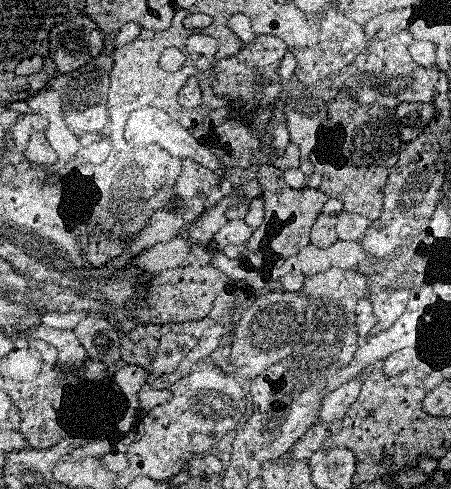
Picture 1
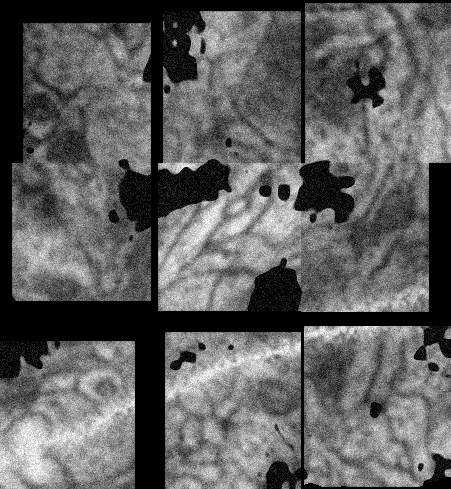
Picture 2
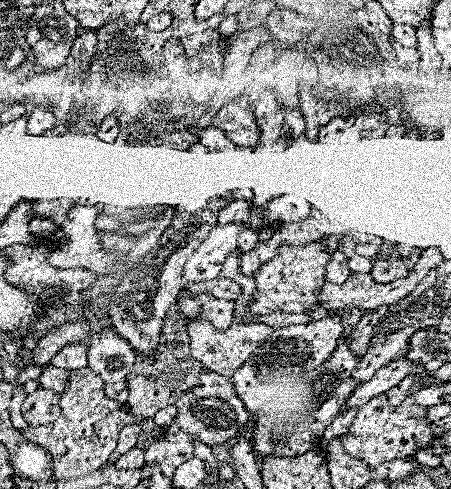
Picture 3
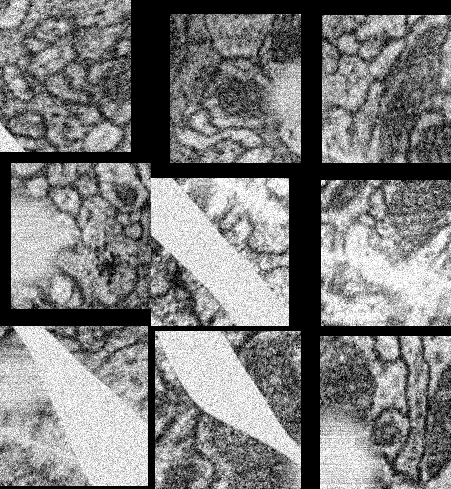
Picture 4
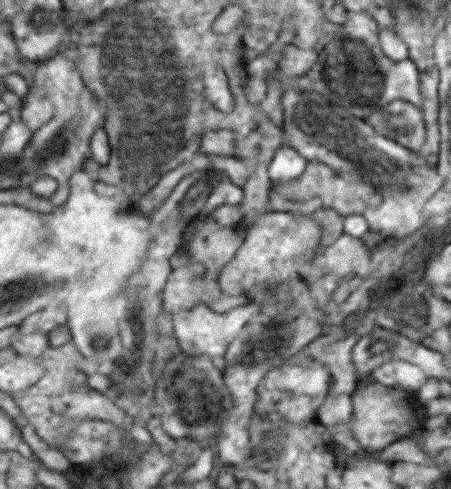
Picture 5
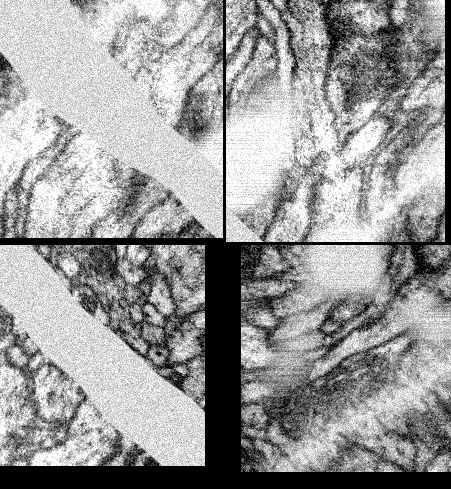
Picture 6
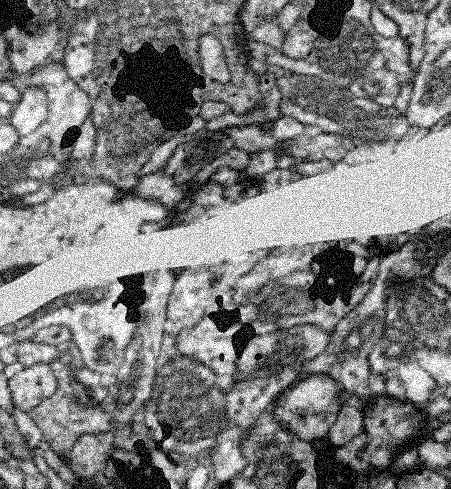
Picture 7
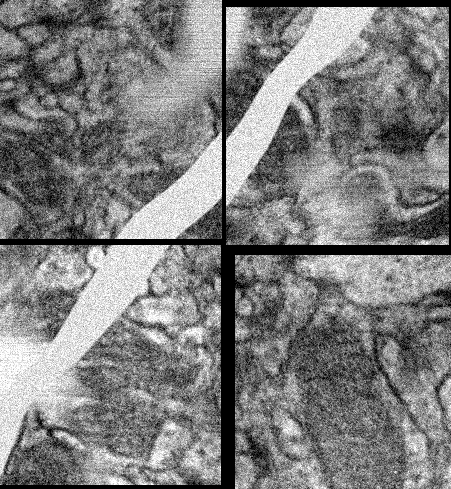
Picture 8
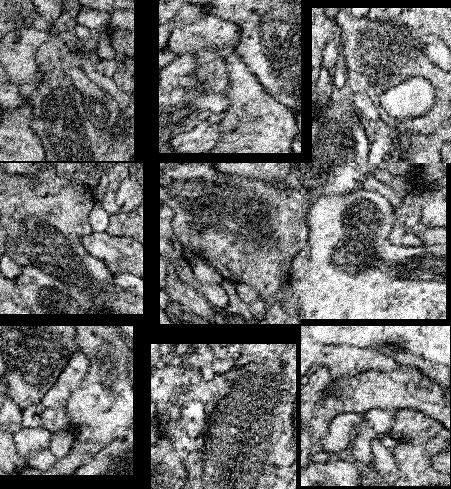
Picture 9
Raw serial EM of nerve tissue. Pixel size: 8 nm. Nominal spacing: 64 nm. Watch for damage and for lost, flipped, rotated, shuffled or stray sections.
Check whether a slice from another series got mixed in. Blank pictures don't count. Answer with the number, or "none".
6

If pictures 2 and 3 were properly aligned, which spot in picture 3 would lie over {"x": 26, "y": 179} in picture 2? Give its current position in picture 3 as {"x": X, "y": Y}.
{"x": 41, "y": 208}

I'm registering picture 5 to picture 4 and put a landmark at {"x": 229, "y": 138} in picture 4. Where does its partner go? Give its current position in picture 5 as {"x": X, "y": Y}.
{"x": 179, "y": 450}

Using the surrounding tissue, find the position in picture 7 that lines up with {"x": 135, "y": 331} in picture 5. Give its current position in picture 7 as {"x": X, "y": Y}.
{"x": 136, "y": 347}

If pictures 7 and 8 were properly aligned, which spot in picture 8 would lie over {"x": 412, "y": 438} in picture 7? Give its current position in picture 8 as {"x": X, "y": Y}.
{"x": 30, "y": 56}

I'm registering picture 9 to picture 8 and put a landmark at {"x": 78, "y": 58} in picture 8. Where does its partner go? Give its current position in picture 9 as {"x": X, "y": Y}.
{"x": 171, "y": 33}

